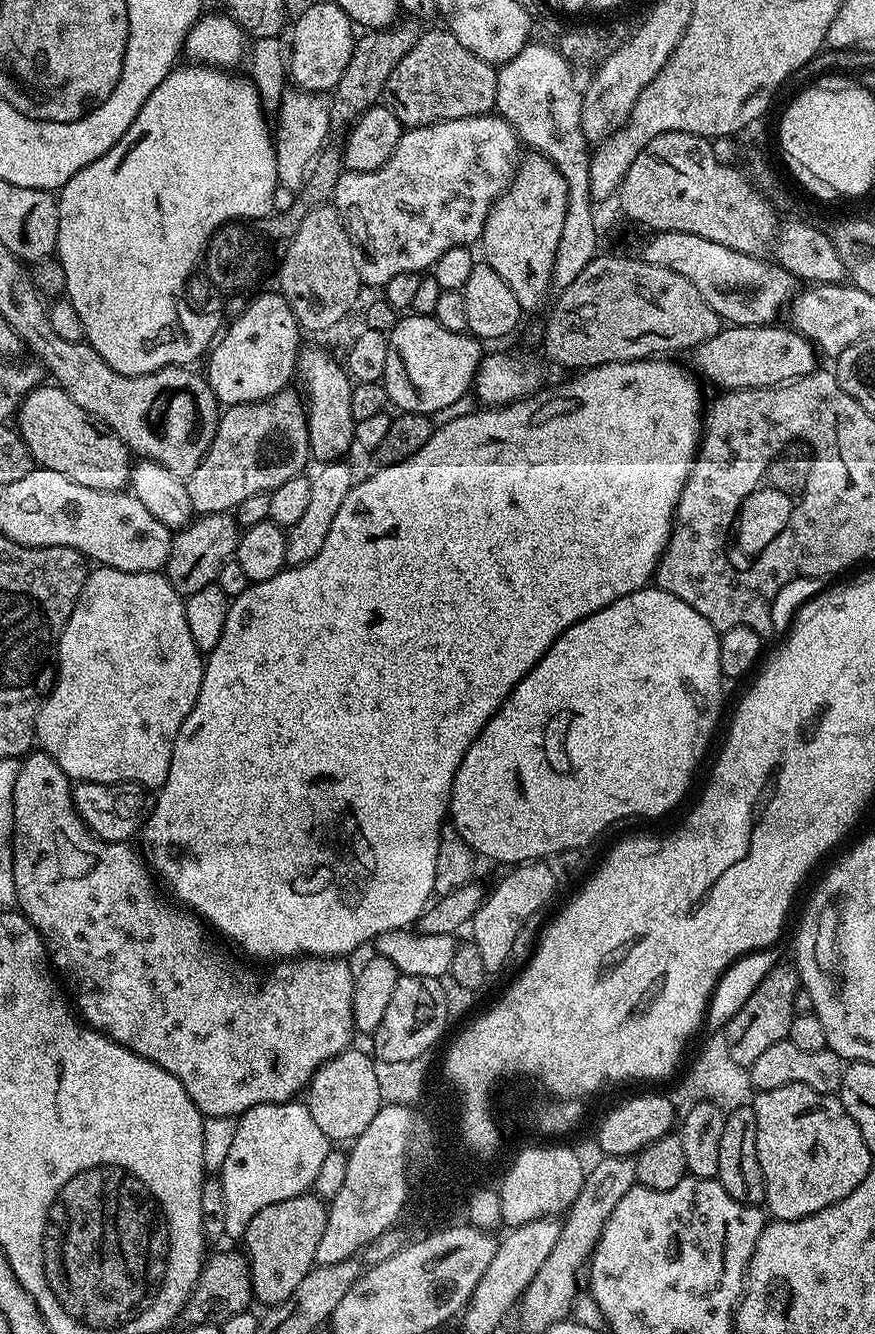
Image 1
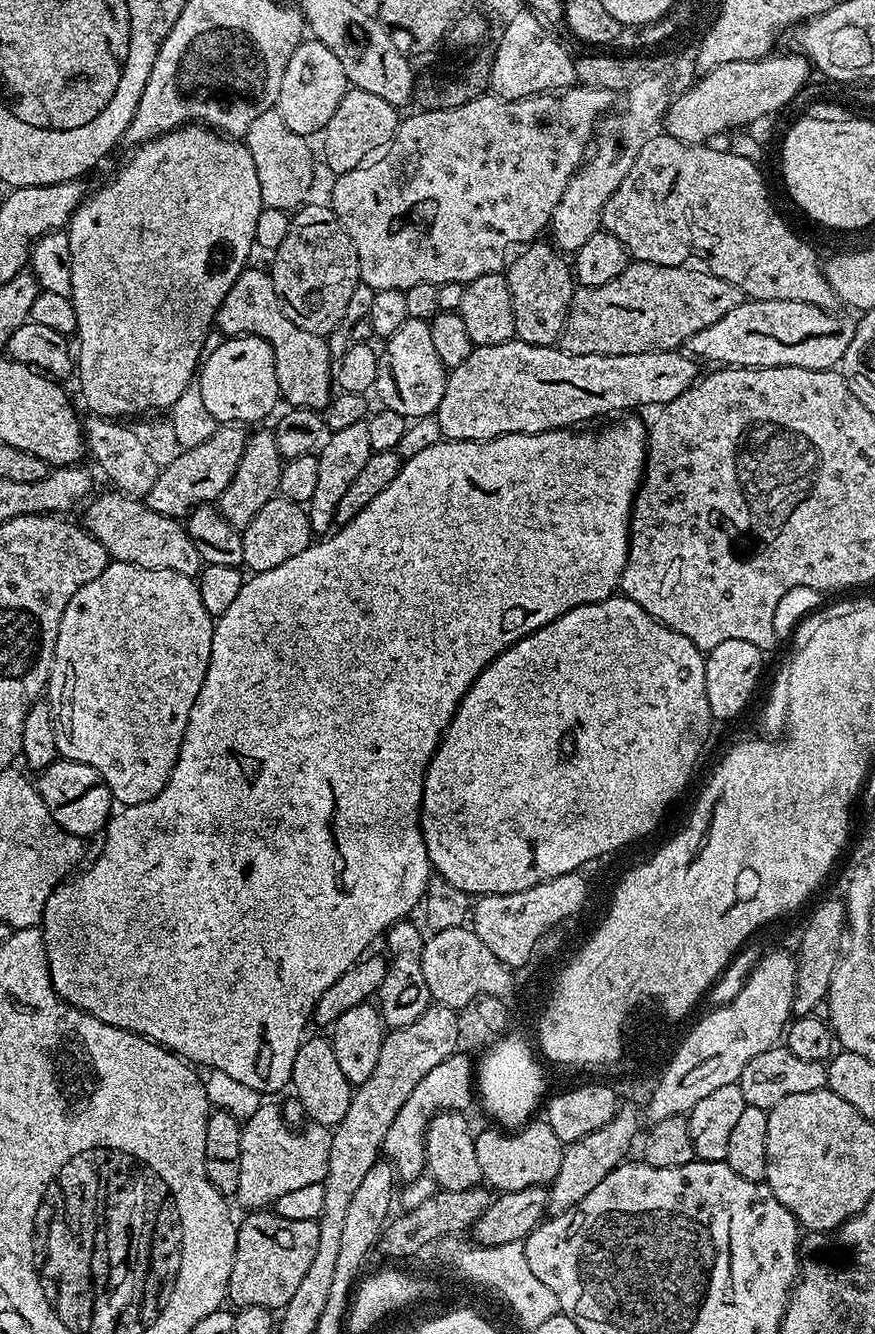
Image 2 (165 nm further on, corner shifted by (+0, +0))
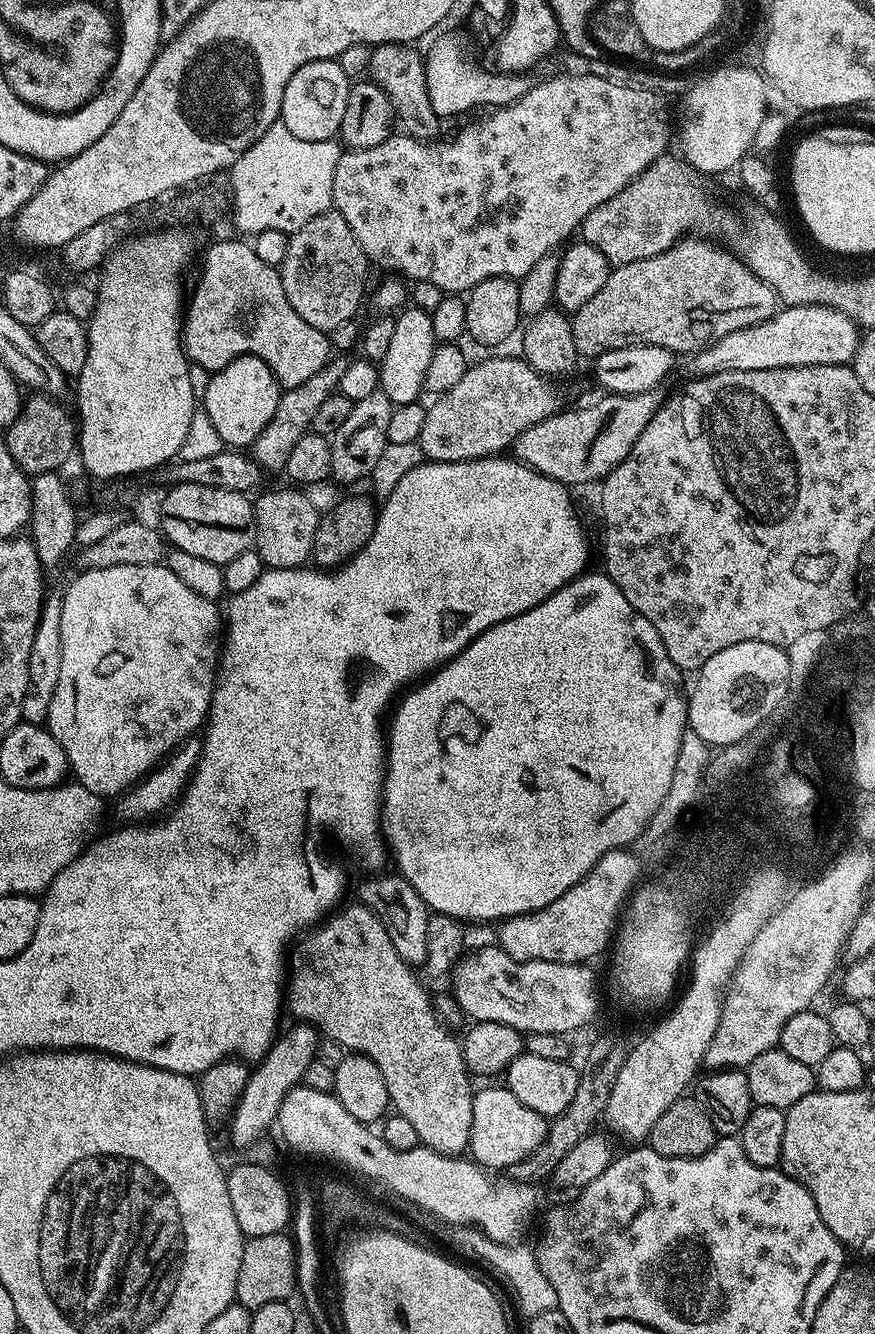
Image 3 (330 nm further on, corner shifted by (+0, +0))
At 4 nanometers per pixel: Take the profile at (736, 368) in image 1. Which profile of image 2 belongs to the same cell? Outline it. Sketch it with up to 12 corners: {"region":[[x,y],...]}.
{"region":[[473,347],[434,415],[446,440],[571,429],[696,383],[680,350]]}

